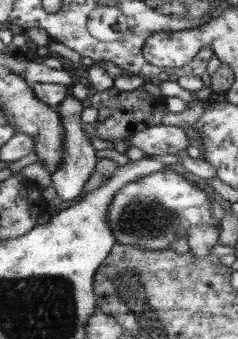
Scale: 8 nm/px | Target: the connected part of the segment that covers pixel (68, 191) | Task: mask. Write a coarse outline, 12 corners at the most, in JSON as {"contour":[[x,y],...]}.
{"contour":[[82,100],[57,109],[65,150],[51,186],[62,201],[84,191],[99,158],[82,130]]}

